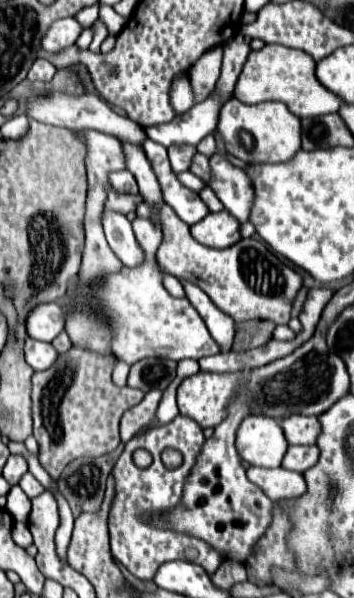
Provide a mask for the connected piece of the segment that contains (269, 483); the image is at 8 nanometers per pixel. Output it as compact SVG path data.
M250 466L246 470L246 476L250 482L262 488L262 492L272 500L282 498L298 498L306 492L304 476L286 468L258 468Z

